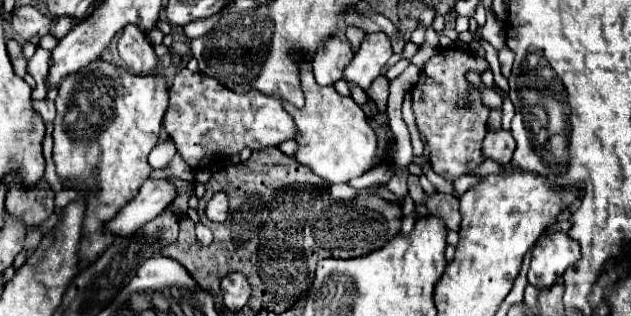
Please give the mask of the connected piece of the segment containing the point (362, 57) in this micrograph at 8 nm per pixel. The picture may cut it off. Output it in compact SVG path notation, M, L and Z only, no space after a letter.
M383 32L367 34L365 40L361 42L359 52L353 56L349 66L345 68L343 78L367 90L373 84L373 80L381 74L381 68L387 64L391 54L393 54L391 42Z

